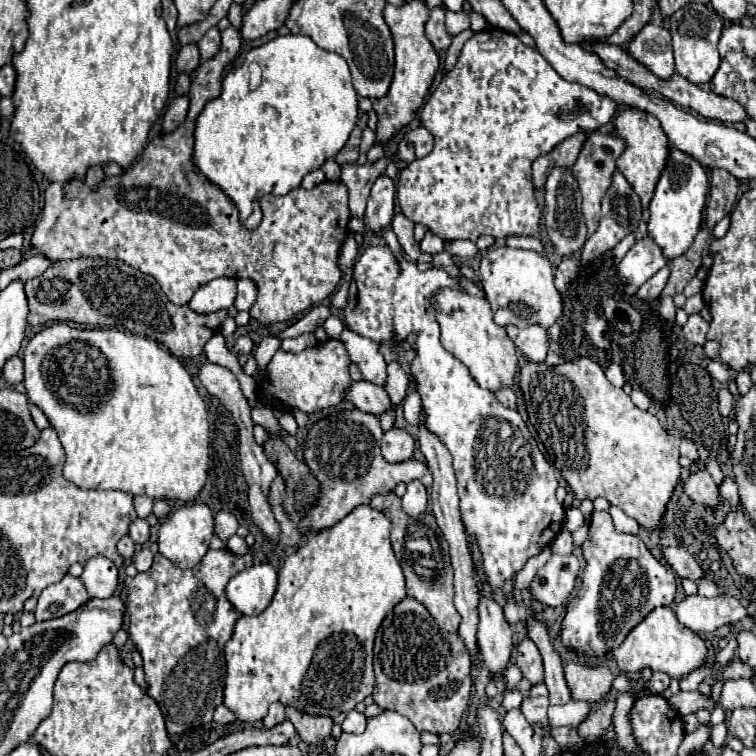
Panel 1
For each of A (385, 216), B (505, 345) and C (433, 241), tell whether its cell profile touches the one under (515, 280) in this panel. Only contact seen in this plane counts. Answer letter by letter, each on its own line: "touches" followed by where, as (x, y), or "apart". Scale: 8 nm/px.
A: apart
B: touches (493, 313)
C: apart

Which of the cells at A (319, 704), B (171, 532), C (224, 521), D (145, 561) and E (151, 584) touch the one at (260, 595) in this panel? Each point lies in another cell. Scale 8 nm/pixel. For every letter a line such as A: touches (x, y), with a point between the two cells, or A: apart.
A: touches (269, 602)
B: apart
C: apart
D: apart
E: touches (226, 585)

